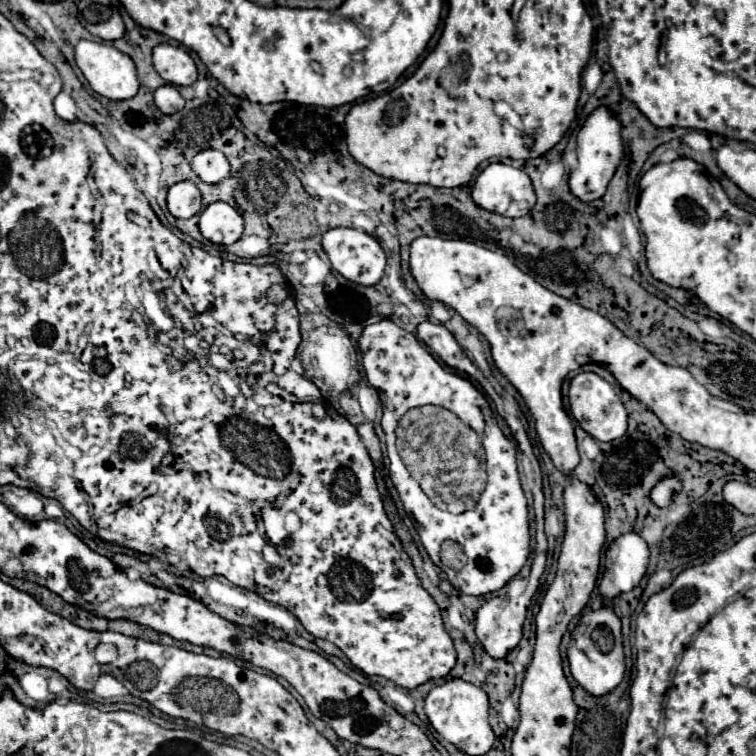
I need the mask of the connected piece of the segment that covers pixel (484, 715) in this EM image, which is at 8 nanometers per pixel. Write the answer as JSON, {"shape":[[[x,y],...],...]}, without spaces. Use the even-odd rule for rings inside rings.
{"shape":[[[450,679],[442,685],[436,685],[426,697],[424,711],[430,719],[430,725],[446,741],[456,745],[456,749],[460,749],[462,753],[484,755],[490,751],[490,747],[496,739],[496,735],[488,723],[488,697],[486,697],[486,693],[480,687],[466,683],[462,679]]]}

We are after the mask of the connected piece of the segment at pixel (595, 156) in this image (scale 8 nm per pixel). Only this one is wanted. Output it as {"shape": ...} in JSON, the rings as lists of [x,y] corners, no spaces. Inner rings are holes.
{"shape":[[[596,107],[586,117],[586,121],[580,127],[578,137],[576,137],[576,155],[578,155],[578,167],[574,171],[570,171],[570,175],[568,175],[570,193],[576,195],[578,199],[582,199],[584,203],[600,199],[606,193],[606,187],[608,187],[614,171],[618,169],[618,165],[624,159],[621,125],[608,107]]]}

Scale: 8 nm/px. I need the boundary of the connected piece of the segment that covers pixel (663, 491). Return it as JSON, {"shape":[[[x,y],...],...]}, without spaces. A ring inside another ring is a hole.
{"shape":[[[666,477],[662,479],[654,489],[652,489],[652,501],[658,505],[658,507],[666,507],[672,503],[672,497],[676,491],[680,491],[680,479],[678,477]]]}

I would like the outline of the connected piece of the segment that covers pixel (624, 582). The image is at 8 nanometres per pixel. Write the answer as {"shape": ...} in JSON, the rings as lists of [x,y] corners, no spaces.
{"shape":[[[624,533],[606,549],[606,569],[600,579],[600,593],[608,599],[634,589],[648,567],[648,545],[638,533]]]}

